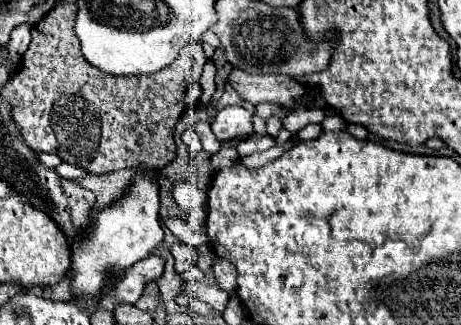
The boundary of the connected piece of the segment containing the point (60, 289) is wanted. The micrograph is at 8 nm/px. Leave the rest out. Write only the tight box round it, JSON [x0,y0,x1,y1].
[31,272,71,300]

